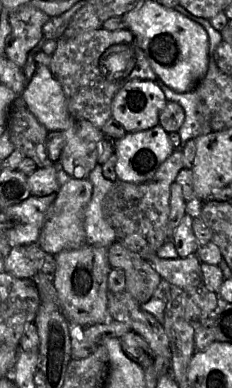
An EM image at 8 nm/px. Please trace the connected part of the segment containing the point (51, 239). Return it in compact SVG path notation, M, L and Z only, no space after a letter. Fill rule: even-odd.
M71 177L56 192L56 198L47 212L37 244L47 253L56 255L63 250L77 249L86 243L84 230L85 208L91 199L93 185L87 179Z

